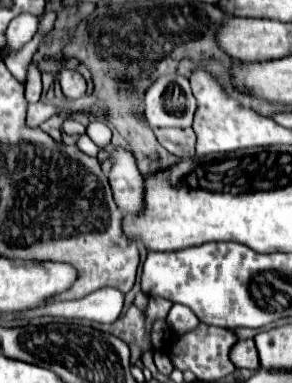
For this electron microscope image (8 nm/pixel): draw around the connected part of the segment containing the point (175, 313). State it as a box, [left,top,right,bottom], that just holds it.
[166,305,200,335]

